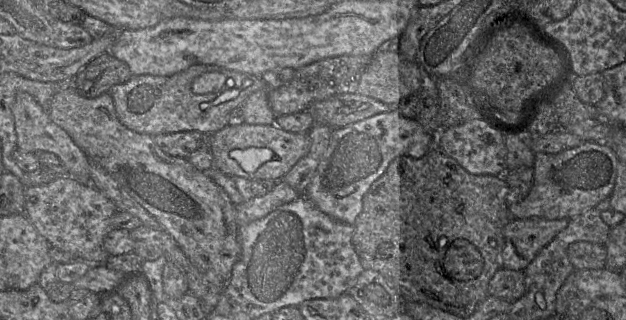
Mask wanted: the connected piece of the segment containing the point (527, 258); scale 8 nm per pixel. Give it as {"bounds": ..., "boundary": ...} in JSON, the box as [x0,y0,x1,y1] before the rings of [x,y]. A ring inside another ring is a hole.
{"bounds":[500,218,569,271],"boundary":[[[510,218],[503,229],[504,247],[500,267],[524,271],[539,251],[568,226],[569,220]]]}

